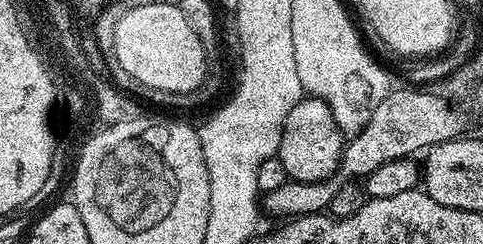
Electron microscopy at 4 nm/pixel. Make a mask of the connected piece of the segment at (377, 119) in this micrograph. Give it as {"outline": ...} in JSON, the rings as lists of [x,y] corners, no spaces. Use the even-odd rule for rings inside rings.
{"outline":[[[416,86],[393,87],[388,96],[382,98],[382,102],[378,102],[378,110],[370,114],[370,122],[366,122],[366,126],[362,126],[362,130],[345,143],[335,176],[318,182],[288,179],[282,186],[278,186],[278,190],[263,193],[263,211],[267,215],[269,212],[272,216],[284,216],[280,218],[315,216],[328,209],[330,198],[338,194],[342,185],[367,178],[371,172],[378,170],[378,166],[415,157],[415,152],[423,153],[442,142],[461,139],[465,135],[463,114],[446,97],[426,91],[430,90],[421,90]]]}

